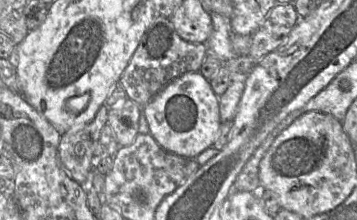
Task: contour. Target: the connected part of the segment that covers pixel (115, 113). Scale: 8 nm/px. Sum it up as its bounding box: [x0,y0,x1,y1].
[107,98,142,146]

